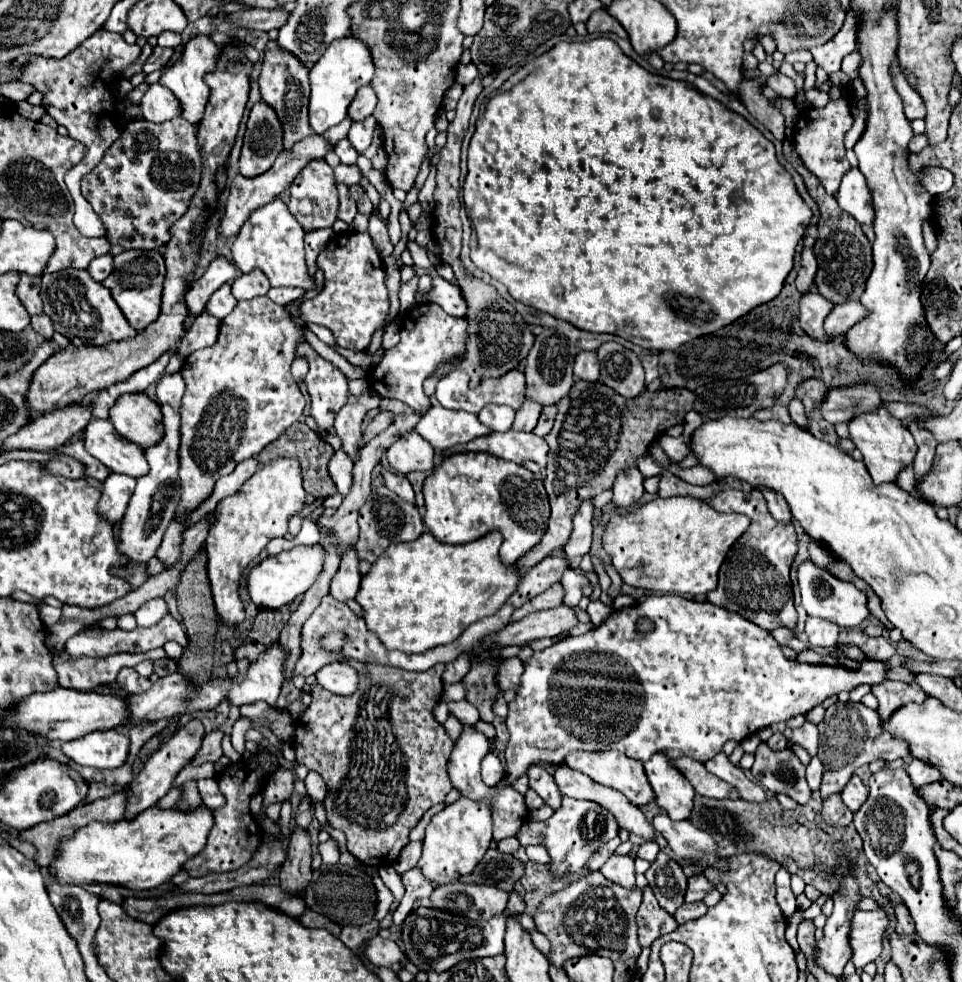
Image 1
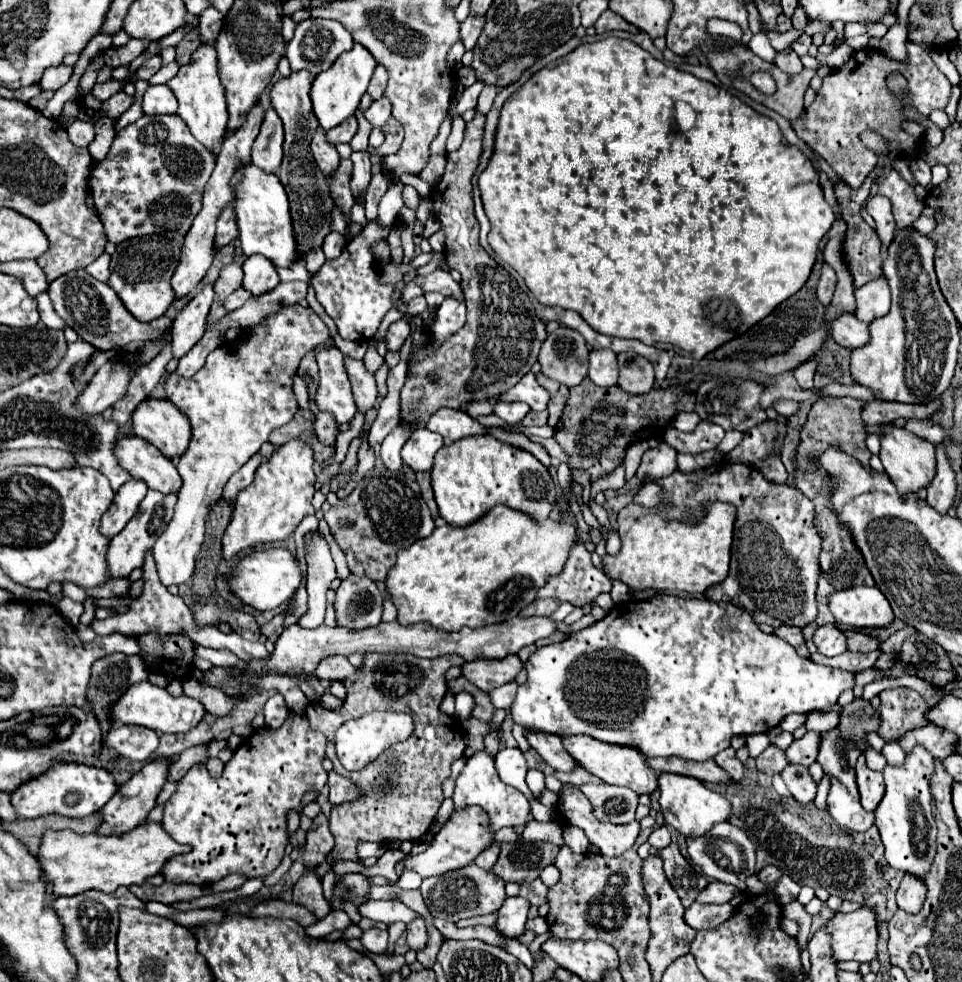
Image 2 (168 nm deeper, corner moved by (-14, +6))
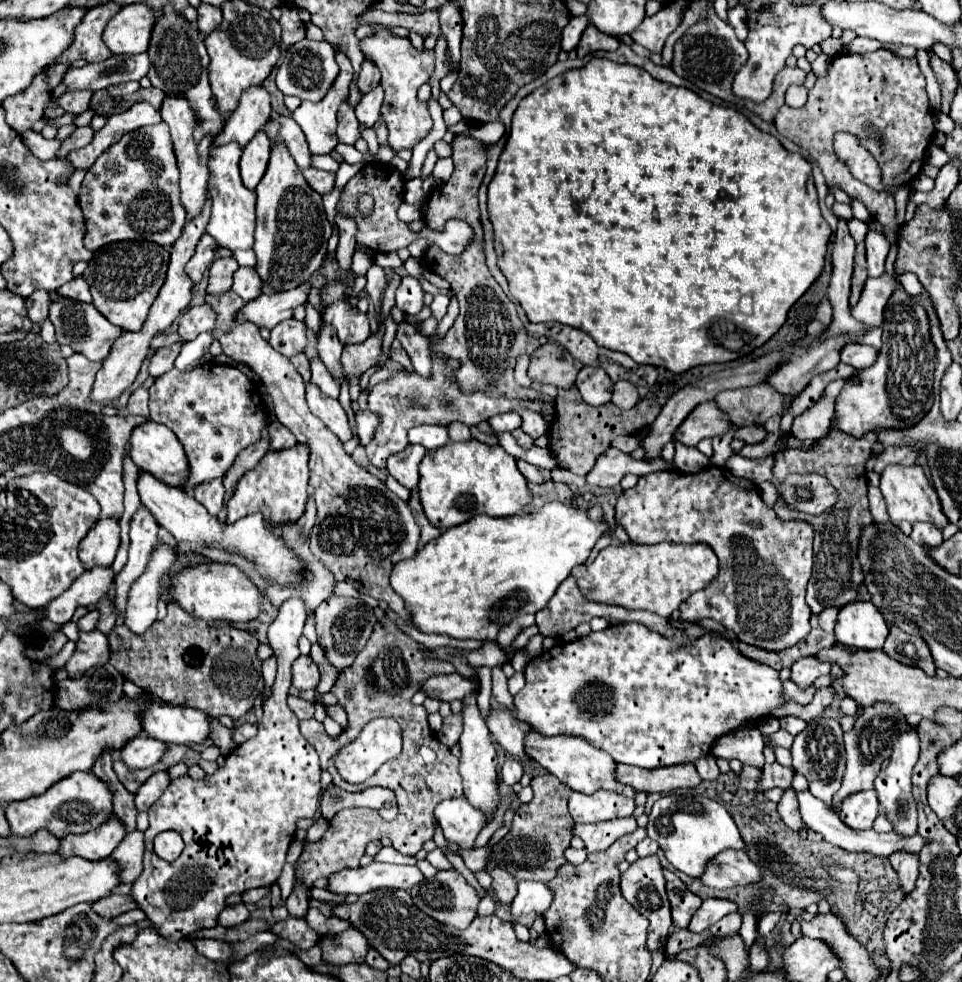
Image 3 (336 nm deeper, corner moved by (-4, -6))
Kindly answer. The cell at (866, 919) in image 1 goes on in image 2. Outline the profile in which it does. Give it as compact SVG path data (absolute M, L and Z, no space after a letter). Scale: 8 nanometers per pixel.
M860 907L854 913L836 913L832 919L826 921L826 931L830 935L830 947L832 947L832 959L848 961L854 959L858 963L870 963L876 959L876 941L878 941L878 929L876 929L876 913L868 907Z

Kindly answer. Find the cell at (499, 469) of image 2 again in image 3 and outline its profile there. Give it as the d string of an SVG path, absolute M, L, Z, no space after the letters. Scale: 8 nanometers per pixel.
M476 439L428 451L420 463L418 489L428 521L440 531L466 523L480 513L490 517L518 515L532 503L532 491L526 477L518 471L516 459L502 447L492 447Z

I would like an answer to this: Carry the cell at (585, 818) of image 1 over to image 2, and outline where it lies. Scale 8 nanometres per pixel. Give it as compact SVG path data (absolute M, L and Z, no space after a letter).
M586 783L580 791L590 799L594 815L610 823L630 823L638 807L638 795L628 787L616 787L606 783Z

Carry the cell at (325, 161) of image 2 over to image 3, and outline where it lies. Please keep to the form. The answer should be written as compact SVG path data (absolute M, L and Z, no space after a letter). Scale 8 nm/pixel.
M280 115L272 121L268 121L264 131L270 137L270 141L280 137L280 139L284 139L284 143L288 143L288 149L290 149L290 153L292 153L292 157L294 157L294 161L300 169L310 169L312 167L312 153L308 149L306 137L304 137L302 129L298 127L298 123L292 117Z

